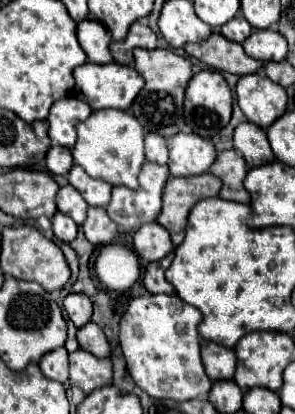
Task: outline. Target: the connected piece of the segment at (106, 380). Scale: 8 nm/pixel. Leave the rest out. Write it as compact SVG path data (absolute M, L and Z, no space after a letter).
M78 348L70 354L70 382L84 394L108 386L112 384L112 362L96 358L90 352Z

